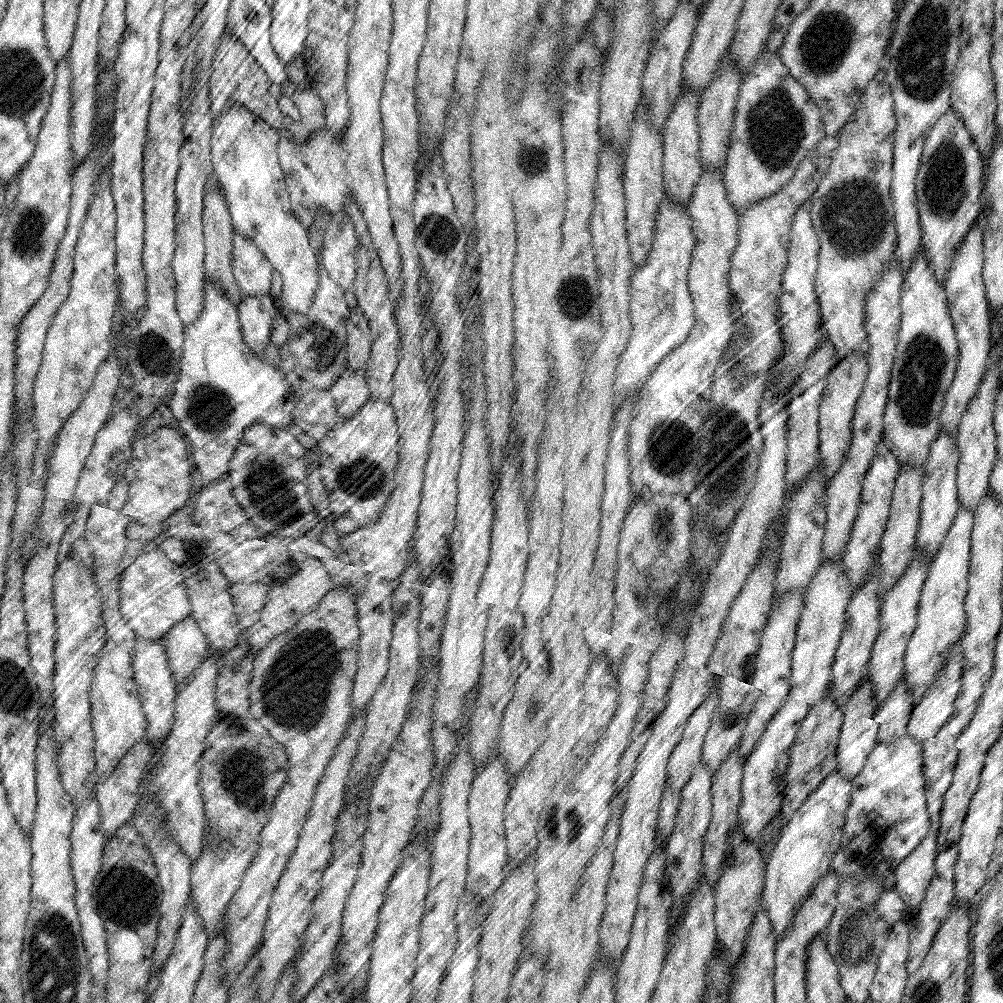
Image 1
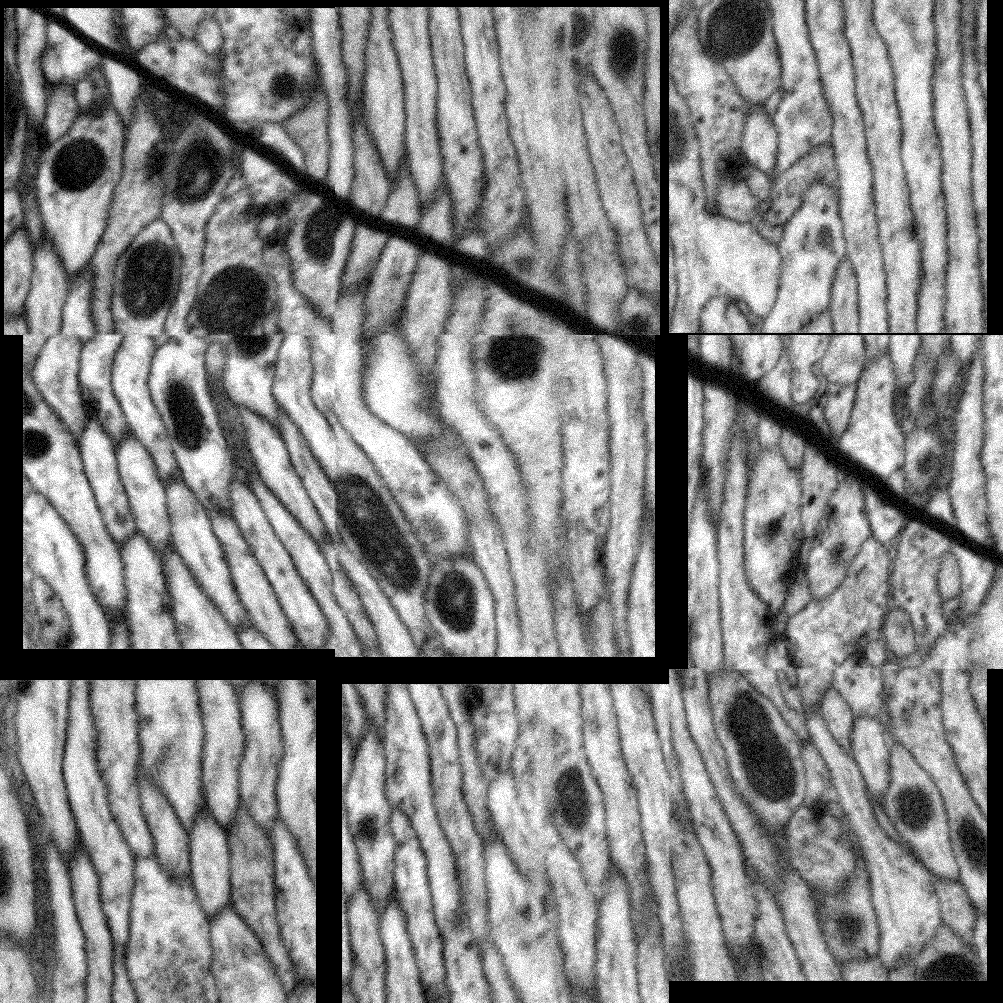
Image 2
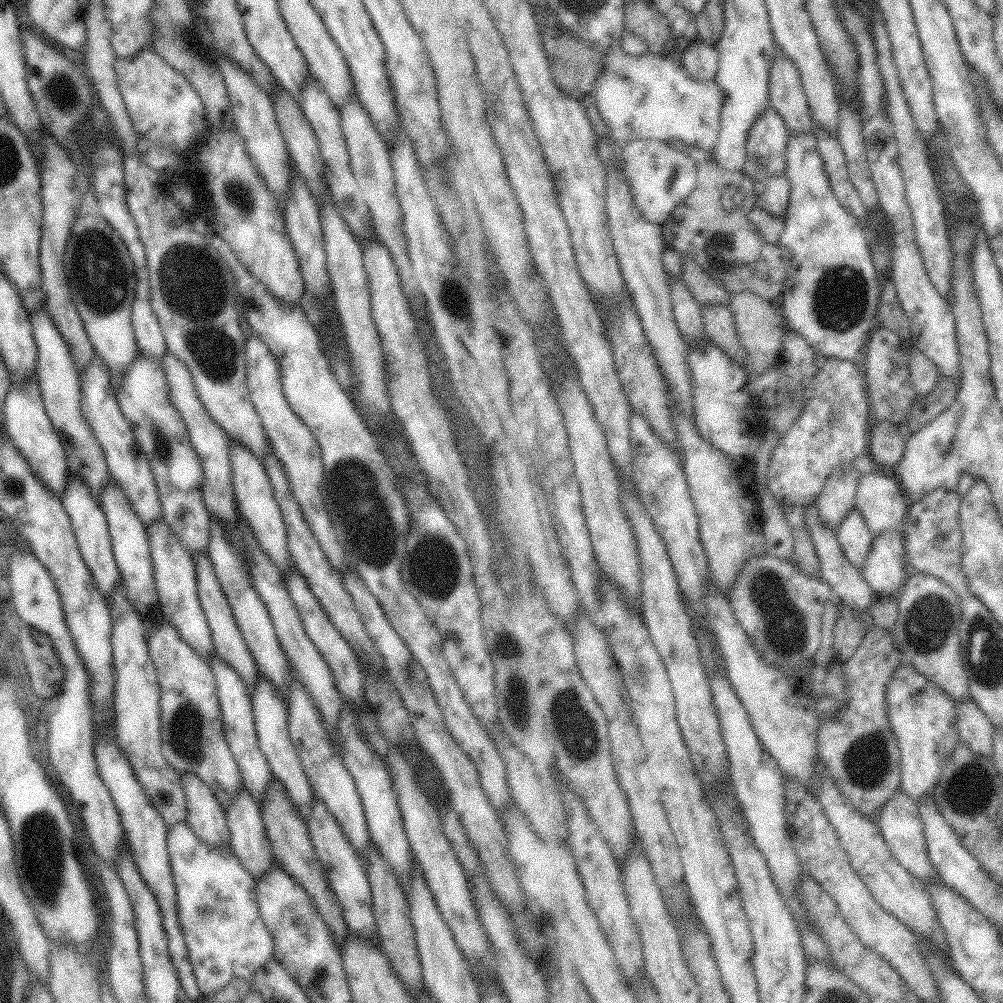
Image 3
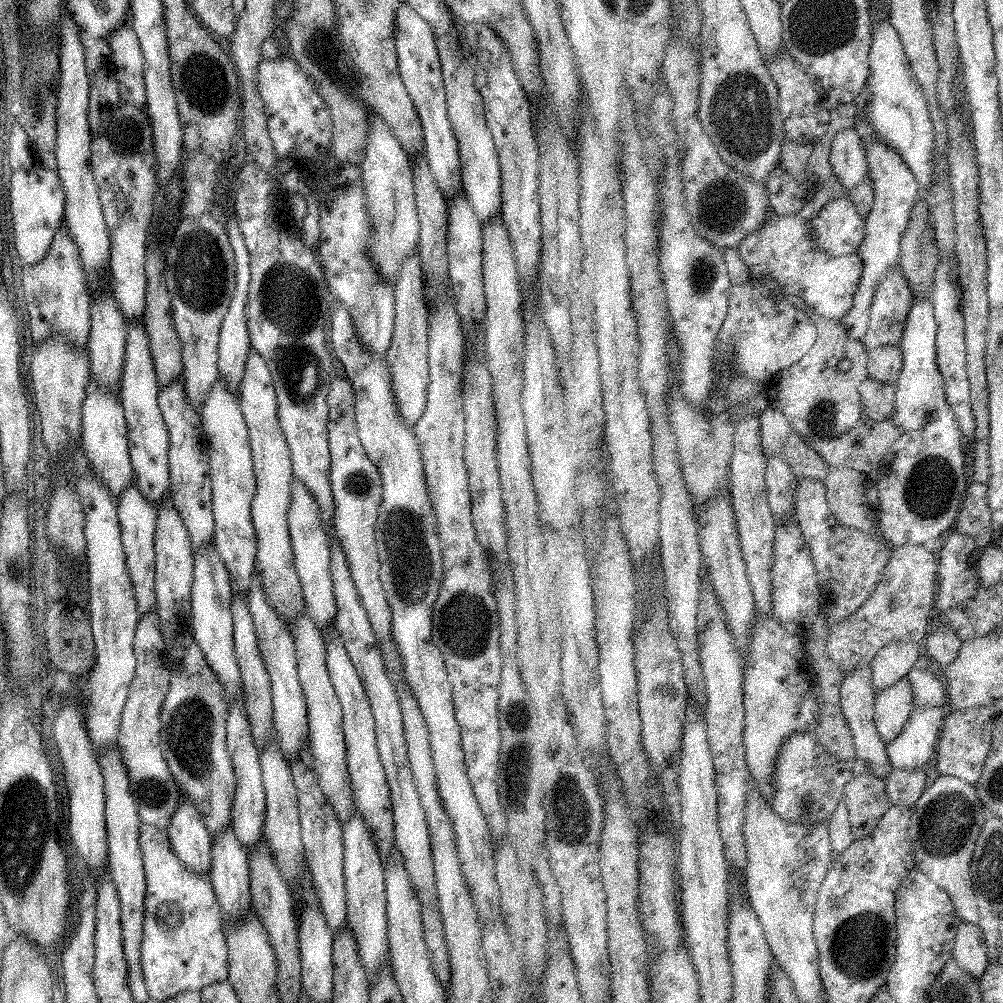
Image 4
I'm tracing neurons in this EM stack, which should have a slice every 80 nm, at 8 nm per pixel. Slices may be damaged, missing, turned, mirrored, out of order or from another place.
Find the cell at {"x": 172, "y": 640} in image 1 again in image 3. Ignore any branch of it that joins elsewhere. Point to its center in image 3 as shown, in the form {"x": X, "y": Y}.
{"x": 856, "y": 539}

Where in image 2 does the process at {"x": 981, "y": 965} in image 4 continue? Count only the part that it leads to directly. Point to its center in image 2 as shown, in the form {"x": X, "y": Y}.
{"x": 959, "y": 913}

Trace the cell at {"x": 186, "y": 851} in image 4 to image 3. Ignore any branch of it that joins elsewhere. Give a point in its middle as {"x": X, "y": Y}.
{"x": 206, "y": 819}

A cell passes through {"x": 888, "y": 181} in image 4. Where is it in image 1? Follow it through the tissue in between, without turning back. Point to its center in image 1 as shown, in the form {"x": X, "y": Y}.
{"x": 242, "y": 155}

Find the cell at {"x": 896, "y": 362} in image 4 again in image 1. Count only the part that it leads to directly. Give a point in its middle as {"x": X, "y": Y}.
{"x": 253, "y": 316}

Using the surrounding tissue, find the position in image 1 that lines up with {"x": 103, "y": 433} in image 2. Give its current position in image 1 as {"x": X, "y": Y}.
{"x": 1001, "y": 408}

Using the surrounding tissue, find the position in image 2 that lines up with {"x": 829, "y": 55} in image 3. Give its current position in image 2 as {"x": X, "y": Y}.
{"x": 888, "y": 255}

